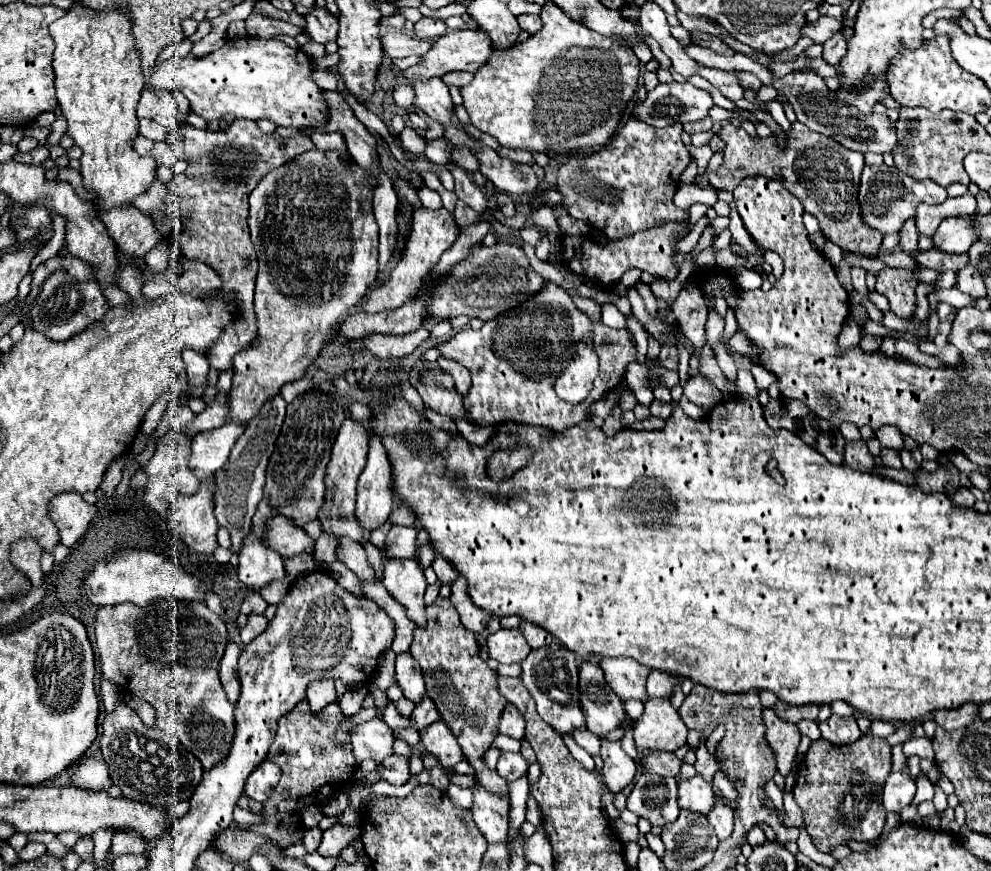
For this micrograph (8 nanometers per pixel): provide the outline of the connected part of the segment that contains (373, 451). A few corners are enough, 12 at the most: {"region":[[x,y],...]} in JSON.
{"region":[[379,436],[357,482],[363,530],[391,514],[391,464]]}

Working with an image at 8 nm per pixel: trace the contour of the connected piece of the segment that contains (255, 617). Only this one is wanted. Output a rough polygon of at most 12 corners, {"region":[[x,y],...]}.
{"region":[[251,614],[241,628],[241,642],[249,644],[267,628],[267,618]]}

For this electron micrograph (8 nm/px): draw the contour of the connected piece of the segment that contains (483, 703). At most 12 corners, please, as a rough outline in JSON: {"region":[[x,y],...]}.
{"region":[[449,598],[427,608],[411,656],[475,780],[507,700]]}

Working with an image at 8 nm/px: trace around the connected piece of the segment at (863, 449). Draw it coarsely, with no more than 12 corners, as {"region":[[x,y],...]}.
{"region":[[847,442],[845,462],[851,470],[873,472],[875,458],[867,444]]}

